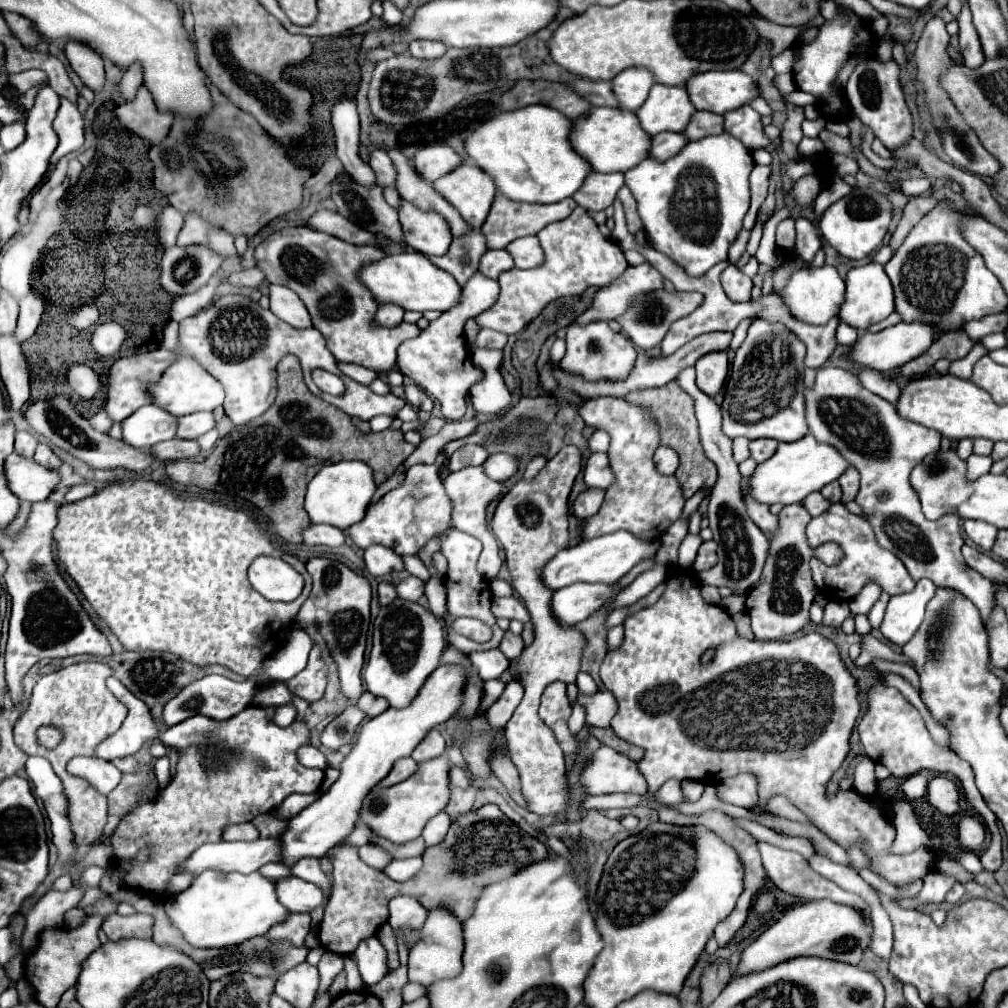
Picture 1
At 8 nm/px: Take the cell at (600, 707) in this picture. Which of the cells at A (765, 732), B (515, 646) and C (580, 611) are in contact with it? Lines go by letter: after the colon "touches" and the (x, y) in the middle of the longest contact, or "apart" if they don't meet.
A: touches (616, 705)
B: apart
C: apart

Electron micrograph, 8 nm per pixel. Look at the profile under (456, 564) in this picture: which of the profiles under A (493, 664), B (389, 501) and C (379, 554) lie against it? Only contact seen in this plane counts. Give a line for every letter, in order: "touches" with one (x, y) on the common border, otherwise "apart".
A: touches (483, 649)
B: touches (443, 530)
C: apart

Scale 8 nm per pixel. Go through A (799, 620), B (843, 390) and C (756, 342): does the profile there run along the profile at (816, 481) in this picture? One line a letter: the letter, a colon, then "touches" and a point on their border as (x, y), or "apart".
A: touches (792, 502)
B: touches (831, 446)
C: touches (794, 440)

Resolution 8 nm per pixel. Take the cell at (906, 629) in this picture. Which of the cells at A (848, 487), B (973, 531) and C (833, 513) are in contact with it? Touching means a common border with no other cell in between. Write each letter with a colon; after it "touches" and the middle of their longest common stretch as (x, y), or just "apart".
A: apart
B: apart
C: touches (905, 591)

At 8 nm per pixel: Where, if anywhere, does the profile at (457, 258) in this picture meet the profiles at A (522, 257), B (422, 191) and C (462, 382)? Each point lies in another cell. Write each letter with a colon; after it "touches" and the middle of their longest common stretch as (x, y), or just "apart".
A: apart
B: touches (463, 236)
C: touches (469, 279)

